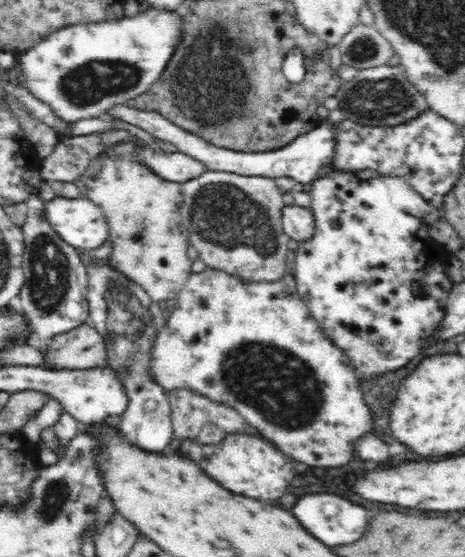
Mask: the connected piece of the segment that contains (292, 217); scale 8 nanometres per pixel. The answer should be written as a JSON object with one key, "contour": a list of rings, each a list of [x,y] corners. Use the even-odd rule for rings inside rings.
{"contour":[[[287,205],[281,209],[284,234],[298,242],[308,240],[314,232],[315,222],[311,210],[297,205]]]}

